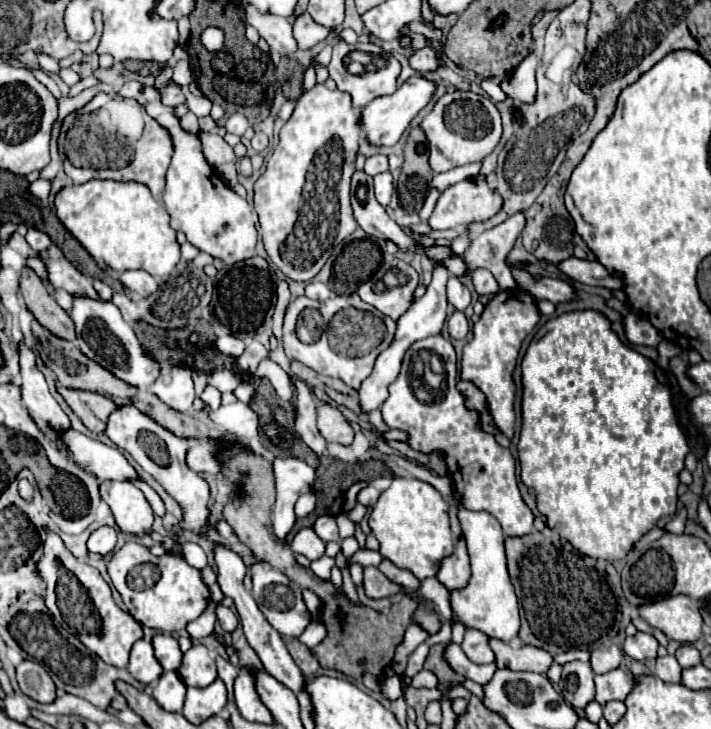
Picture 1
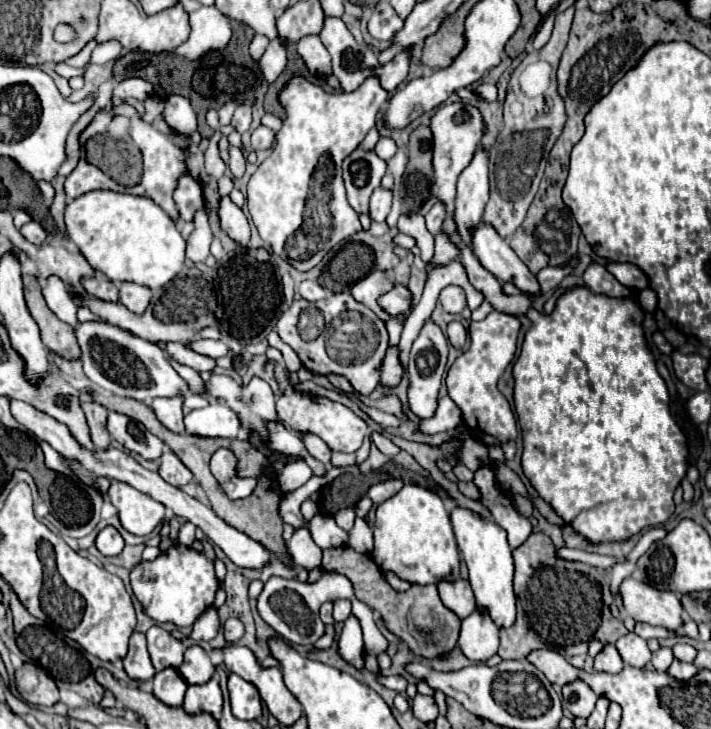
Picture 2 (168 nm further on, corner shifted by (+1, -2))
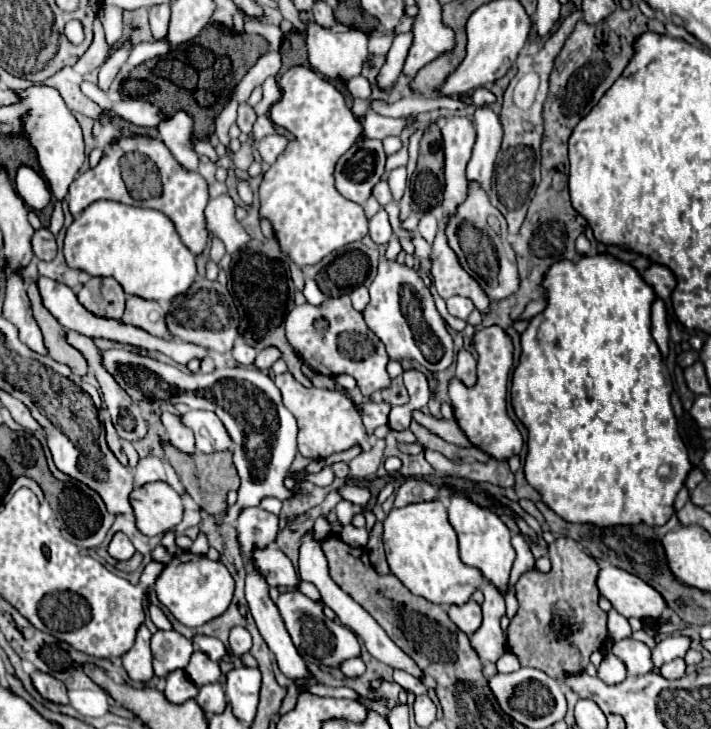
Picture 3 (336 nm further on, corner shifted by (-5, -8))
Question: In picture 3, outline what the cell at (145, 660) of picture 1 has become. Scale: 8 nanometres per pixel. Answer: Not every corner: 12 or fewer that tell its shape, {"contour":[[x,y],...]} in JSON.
{"contour":[[140,625],[122,665],[132,681],[154,677],[150,631]]}

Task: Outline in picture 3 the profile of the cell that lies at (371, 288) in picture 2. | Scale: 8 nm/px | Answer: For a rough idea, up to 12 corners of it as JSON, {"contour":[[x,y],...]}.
{"contour":[[360,285],[352,291],[352,305],[362,311],[368,303],[368,289]]}

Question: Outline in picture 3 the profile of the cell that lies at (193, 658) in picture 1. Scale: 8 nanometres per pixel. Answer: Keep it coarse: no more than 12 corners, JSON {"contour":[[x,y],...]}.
{"contour":[[194,651],[186,667],[190,679],[202,687],[220,679],[220,667]]}

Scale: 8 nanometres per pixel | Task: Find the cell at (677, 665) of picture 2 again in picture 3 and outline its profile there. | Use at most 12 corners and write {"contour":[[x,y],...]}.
{"contour":[[674,659],[660,667],[666,679],[680,679],[686,673],[684,659]]}

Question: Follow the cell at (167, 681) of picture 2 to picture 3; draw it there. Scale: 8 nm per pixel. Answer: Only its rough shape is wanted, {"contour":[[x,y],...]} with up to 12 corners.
{"contour":[[184,669],[168,675],[164,693],[172,703],[198,695]]}

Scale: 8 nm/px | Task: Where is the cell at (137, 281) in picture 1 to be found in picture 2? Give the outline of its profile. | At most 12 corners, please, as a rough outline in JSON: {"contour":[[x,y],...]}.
{"contour":[[124,281],[120,303],[144,313],[152,299],[150,287]]}

